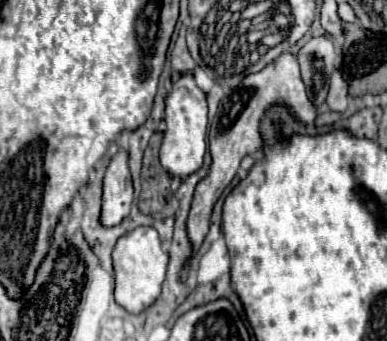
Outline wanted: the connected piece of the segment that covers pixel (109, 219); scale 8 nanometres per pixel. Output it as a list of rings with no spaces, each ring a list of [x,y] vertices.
[[[118,151],[104,177],[104,193],[102,193],[102,211],[100,211],[100,225],[114,227],[122,223],[132,205],[132,177],[128,169],[128,153]]]

